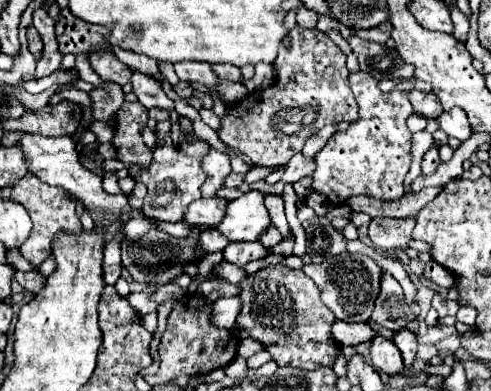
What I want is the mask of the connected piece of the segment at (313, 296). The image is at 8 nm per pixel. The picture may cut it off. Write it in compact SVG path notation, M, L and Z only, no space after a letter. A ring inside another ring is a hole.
M286 265L266 267L246 275L238 287L242 311L236 317L236 325L262 343L278 367L290 365L298 369L316 369L334 363L338 345L334 345L334 339L330 337L330 325L336 317L322 305L318 287L302 269L290 269Z

